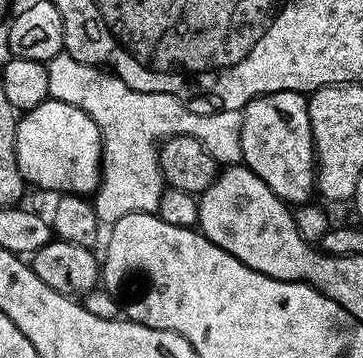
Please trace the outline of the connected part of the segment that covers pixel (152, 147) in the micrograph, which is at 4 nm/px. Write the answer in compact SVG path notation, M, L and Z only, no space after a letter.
M106 71L103 76L49 76L49 90L52 99L69 102L70 105L85 110L98 124L98 130L103 139L103 167L99 177L99 188L93 194L93 203L97 218L104 225L116 224L118 220L125 218L125 214L158 213L161 194L165 187L163 171L159 165L159 146L169 137L192 136L209 150L209 154L212 154L220 165L243 164L242 111L221 108L218 109L219 112L195 112L180 97L133 90L110 71Z

